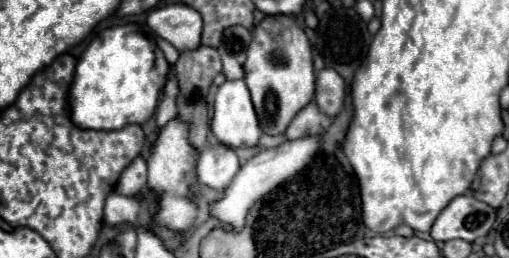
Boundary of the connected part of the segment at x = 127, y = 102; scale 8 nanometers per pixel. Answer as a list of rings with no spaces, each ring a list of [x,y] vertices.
[[[124,23],[116,27],[108,27],[100,31],[80,55],[76,63],[76,81],[72,81],[72,93],[68,93],[68,101],[72,101],[72,123],[80,125],[80,129],[96,129],[96,131],[114,131],[122,129],[130,123],[142,125],[148,121],[158,105],[162,87],[166,83],[168,61],[158,45],[142,33],[142,29],[134,23]]]

